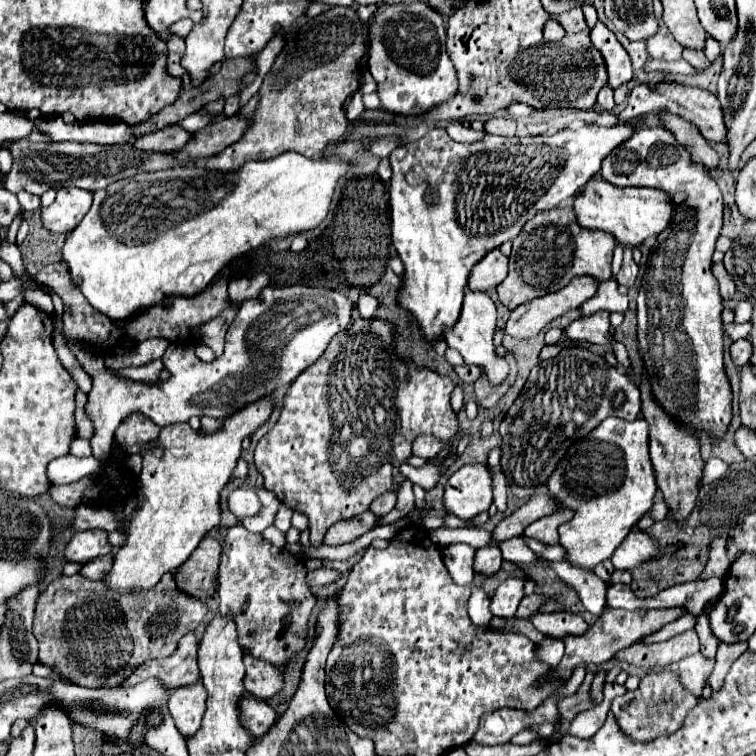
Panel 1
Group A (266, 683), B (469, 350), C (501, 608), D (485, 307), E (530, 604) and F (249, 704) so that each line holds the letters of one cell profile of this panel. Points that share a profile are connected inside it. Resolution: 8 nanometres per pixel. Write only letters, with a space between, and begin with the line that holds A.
A
B D
C
E
F

